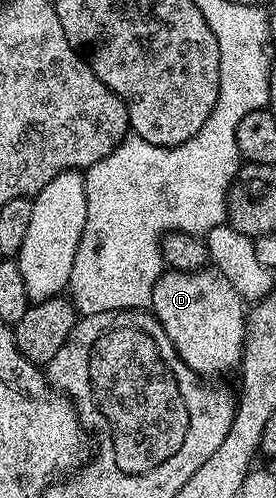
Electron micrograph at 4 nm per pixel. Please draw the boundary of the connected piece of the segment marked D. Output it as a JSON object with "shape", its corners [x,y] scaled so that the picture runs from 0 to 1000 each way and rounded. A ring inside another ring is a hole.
{"shape":[[[786,538],[605,540],[551,578],[540,620],[594,667],[609,667],[609,683],[623,683],[645,713],[707,751],[775,763],[761,759],[866,741],[877,699],[891,691],[899,631],[880,598]]]}

